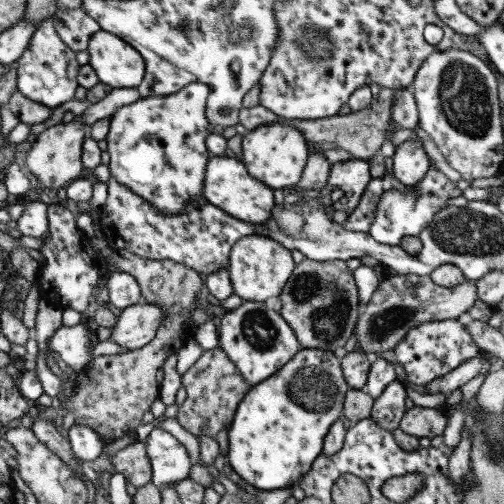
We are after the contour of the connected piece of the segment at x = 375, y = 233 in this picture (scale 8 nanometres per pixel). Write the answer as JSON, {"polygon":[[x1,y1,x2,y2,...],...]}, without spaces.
{"polygon":[[431,165,423,179,417,185,411,185,403,194,397,188,385,187,377,202,376,212,367,228,367,233,381,244,398,245,403,236,418,236,421,228,429,226,431,218,441,211,450,198,462,196,455,182,448,180,435,166]]}

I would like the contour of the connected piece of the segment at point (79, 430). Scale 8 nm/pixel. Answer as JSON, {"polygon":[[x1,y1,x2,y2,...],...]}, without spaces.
{"polygon":[[73,424,63,433,69,441,72,453,79,460,95,460,103,450,103,442,99,434,95,434,91,427,83,424]]}

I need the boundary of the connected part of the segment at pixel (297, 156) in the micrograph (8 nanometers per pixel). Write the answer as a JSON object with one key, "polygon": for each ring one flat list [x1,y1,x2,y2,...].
{"polygon":[[267,123,259,125,242,136,239,160,253,179,263,182,272,190,296,185,300,180,309,152,308,141,297,128,287,123]]}

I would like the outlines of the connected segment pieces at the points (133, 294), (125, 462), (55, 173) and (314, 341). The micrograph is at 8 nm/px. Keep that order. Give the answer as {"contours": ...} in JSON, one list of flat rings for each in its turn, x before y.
{"contours":[[[113,272,107,278,105,287,107,287,109,304,113,306,115,312,142,301,139,286,129,274]],[[136,441,117,451,109,458,116,473,122,474,126,482,134,487,140,487,151,480,151,466,145,454,145,444]],[[74,119,67,123,59,122,37,134,31,149,26,152,25,166,31,175,37,177,40,187,59,188,67,186,84,168,80,162,85,134,81,121]],[[299,260,278,297,281,303,278,313,303,349,333,351,341,348,351,336,359,311,359,294,344,261]]]}

